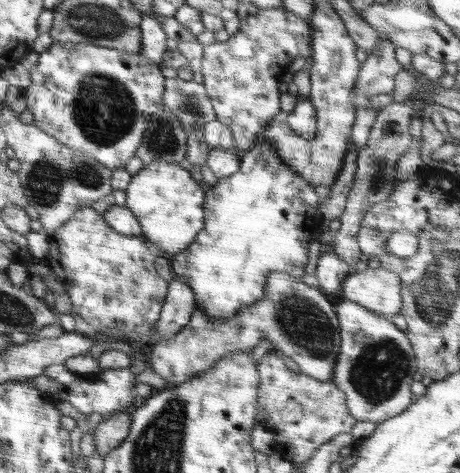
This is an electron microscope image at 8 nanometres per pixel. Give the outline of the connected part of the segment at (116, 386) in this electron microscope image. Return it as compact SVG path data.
M54 363L42 369L42 376L48 376L56 382L58 399L70 402L74 408L86 416L90 413L100 413L105 417L111 416L116 411L133 410L136 404L140 402L134 391L136 374L132 373L128 367L103 370L99 375L86 376L69 371L64 363Z

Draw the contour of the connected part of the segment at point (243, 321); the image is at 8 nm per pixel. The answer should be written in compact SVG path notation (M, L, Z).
M272 272L266 278L264 286L264 298L262 301L252 304L250 307L242 308L235 316L228 320L209 318L204 310L196 310L190 321L182 329L168 335L166 339L160 339L152 343L150 364L156 374L160 374L168 383L180 385L185 383L196 373L202 373L212 367L214 363L226 357L228 353L236 353L240 350L253 351L254 347L265 339L270 339L273 350L282 351L296 362L300 373L307 374L322 382L334 383L334 366L340 350L340 325L335 314L336 301L319 289L304 284L303 278L296 278L286 272Z

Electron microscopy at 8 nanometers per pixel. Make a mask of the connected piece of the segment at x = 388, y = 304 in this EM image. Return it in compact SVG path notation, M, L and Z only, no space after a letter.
M368 267L362 271L354 271L344 279L340 299L351 300L371 312L393 318L399 313L403 304L402 285L396 271L385 267Z

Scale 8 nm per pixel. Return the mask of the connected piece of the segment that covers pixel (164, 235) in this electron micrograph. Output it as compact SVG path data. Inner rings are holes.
M155 160L132 176L126 188L126 207L137 217L146 240L160 246L162 256L169 259L185 250L203 230L205 223L206 187L184 163Z

